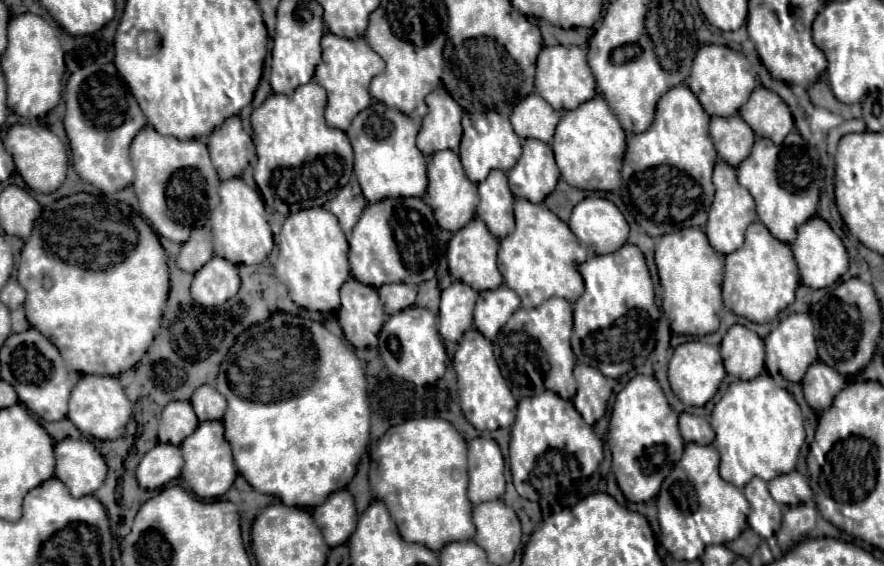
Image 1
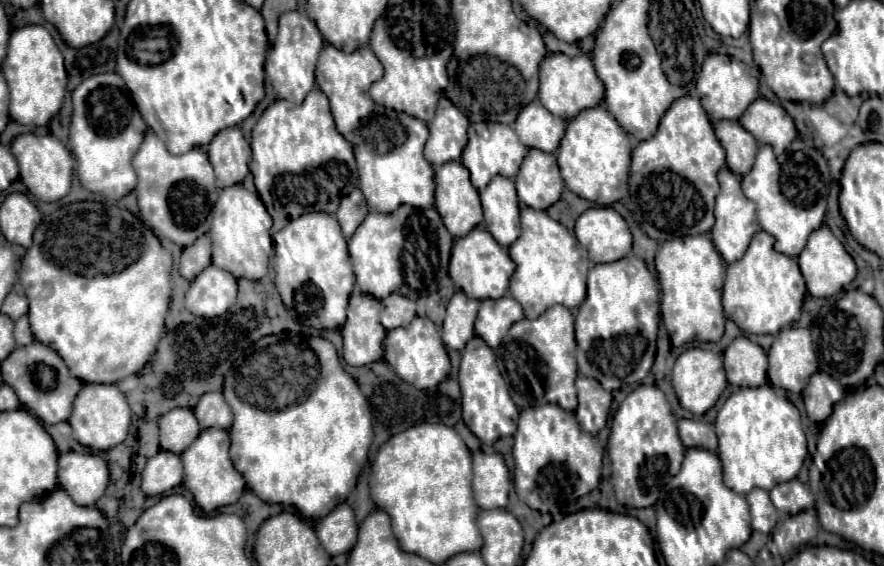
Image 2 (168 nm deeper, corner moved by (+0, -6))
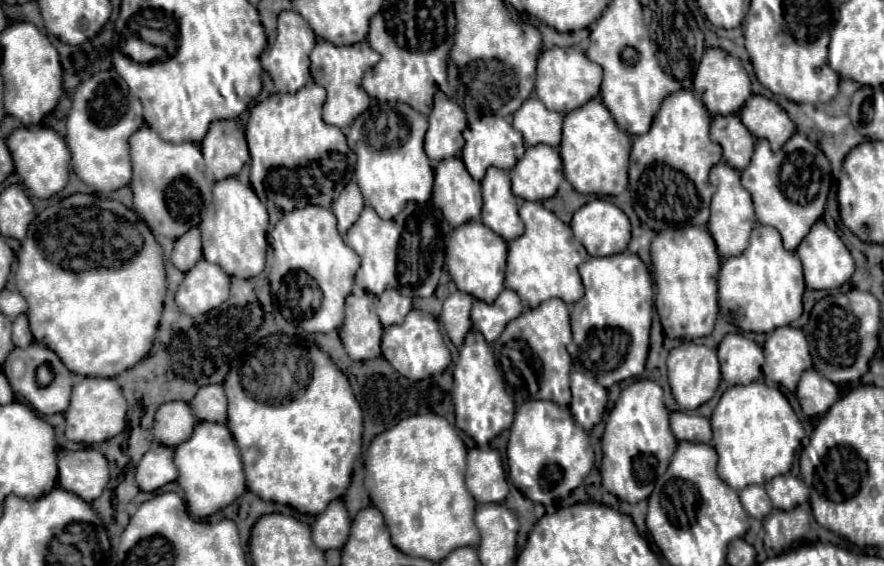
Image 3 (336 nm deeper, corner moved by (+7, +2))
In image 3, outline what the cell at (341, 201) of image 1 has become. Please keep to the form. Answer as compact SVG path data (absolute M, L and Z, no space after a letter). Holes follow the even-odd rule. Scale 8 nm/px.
M349 181L345 185L345 189L341 191L341 195L333 201L331 211L337 217L337 225L339 225L339 233L345 235L345 231L359 219L361 211L363 211L363 195L357 187L355 181Z

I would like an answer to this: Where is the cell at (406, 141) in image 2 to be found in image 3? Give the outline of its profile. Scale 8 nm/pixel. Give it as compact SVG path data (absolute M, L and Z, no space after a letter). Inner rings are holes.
M373 101L373 105L365 113L361 113L349 127L347 141L353 153L357 155L355 165L357 185L361 187L365 201L377 211L377 215L381 215L381 219L393 219L393 215L397 215L397 211L401 211L401 207L405 207L407 201L427 203L431 199L434 171L423 151L425 131L427 131L425 115L417 113L405 103L381 103L381 101Z

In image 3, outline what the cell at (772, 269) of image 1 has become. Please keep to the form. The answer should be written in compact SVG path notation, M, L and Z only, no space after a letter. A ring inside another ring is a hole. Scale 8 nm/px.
M757 225L751 231L749 247L735 257L721 263L719 273L719 309L725 319L741 327L741 331L769 333L777 327L789 325L803 311L803 271L801 261L793 251L785 251L777 229Z

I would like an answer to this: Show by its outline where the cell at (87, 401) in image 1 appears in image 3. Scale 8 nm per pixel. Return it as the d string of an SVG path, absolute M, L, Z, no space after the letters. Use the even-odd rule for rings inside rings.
M85 377L73 387L71 403L69 409L65 411L65 421L67 421L65 435L67 439L77 443L87 443L87 445L103 443L125 429L125 413L127 413L127 401L115 379Z

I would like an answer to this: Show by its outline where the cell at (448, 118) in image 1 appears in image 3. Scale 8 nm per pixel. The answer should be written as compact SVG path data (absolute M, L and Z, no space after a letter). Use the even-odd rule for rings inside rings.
M435 93L433 111L427 117L429 129L425 135L425 153L431 161L441 161L447 157L455 157L463 147L463 129L467 127L465 111L451 101L445 93Z

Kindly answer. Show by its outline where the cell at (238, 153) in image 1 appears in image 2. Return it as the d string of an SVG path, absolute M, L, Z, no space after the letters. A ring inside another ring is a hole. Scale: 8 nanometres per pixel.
M228 127L216 133L208 147L208 157L214 167L218 187L242 183L242 179L250 173L248 163L252 157L252 149L244 139L240 127Z

